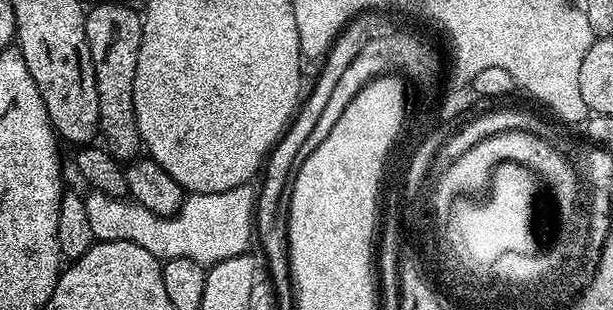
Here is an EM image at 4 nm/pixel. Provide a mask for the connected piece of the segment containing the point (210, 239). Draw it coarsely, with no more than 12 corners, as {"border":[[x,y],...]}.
{"border":[[256,190],[190,194],[170,242],[201,266],[247,253]]}

